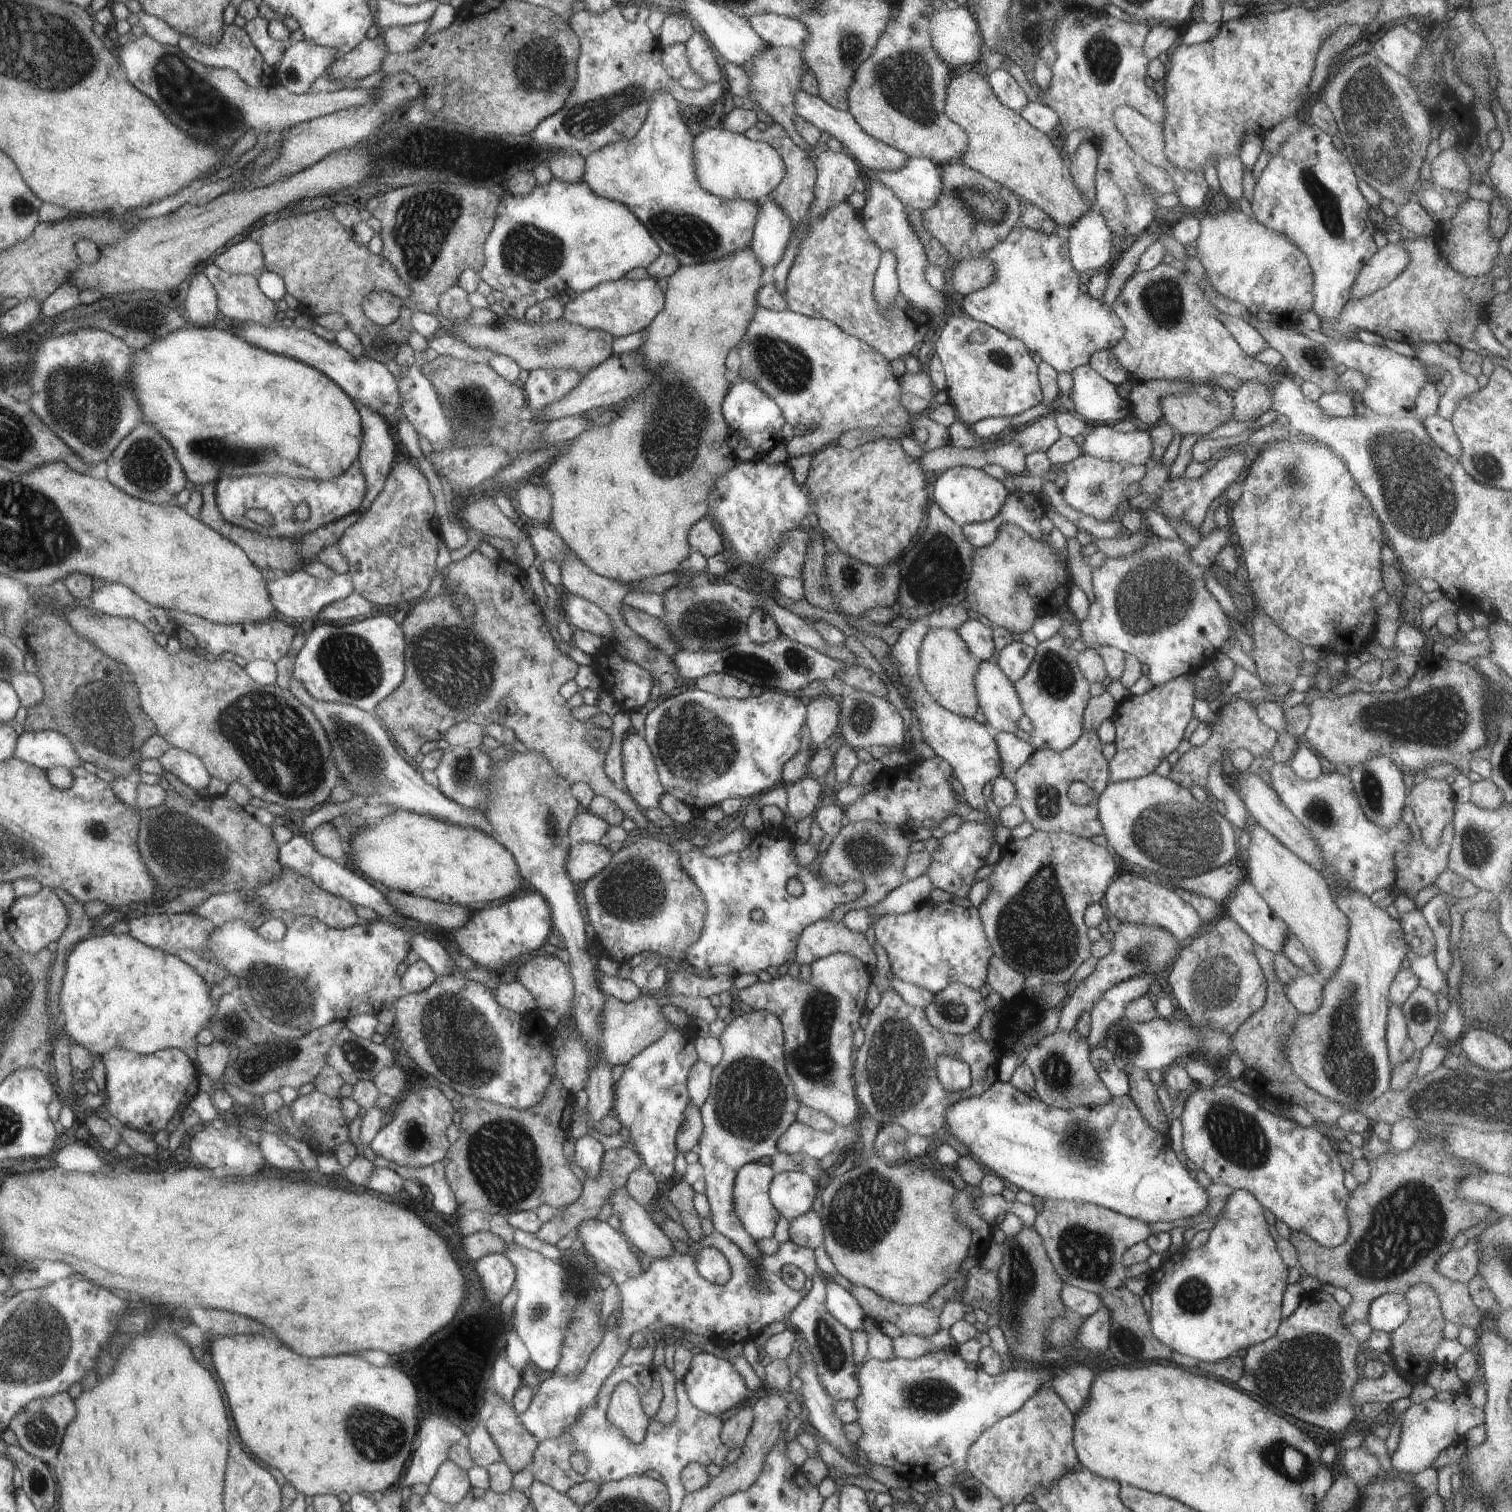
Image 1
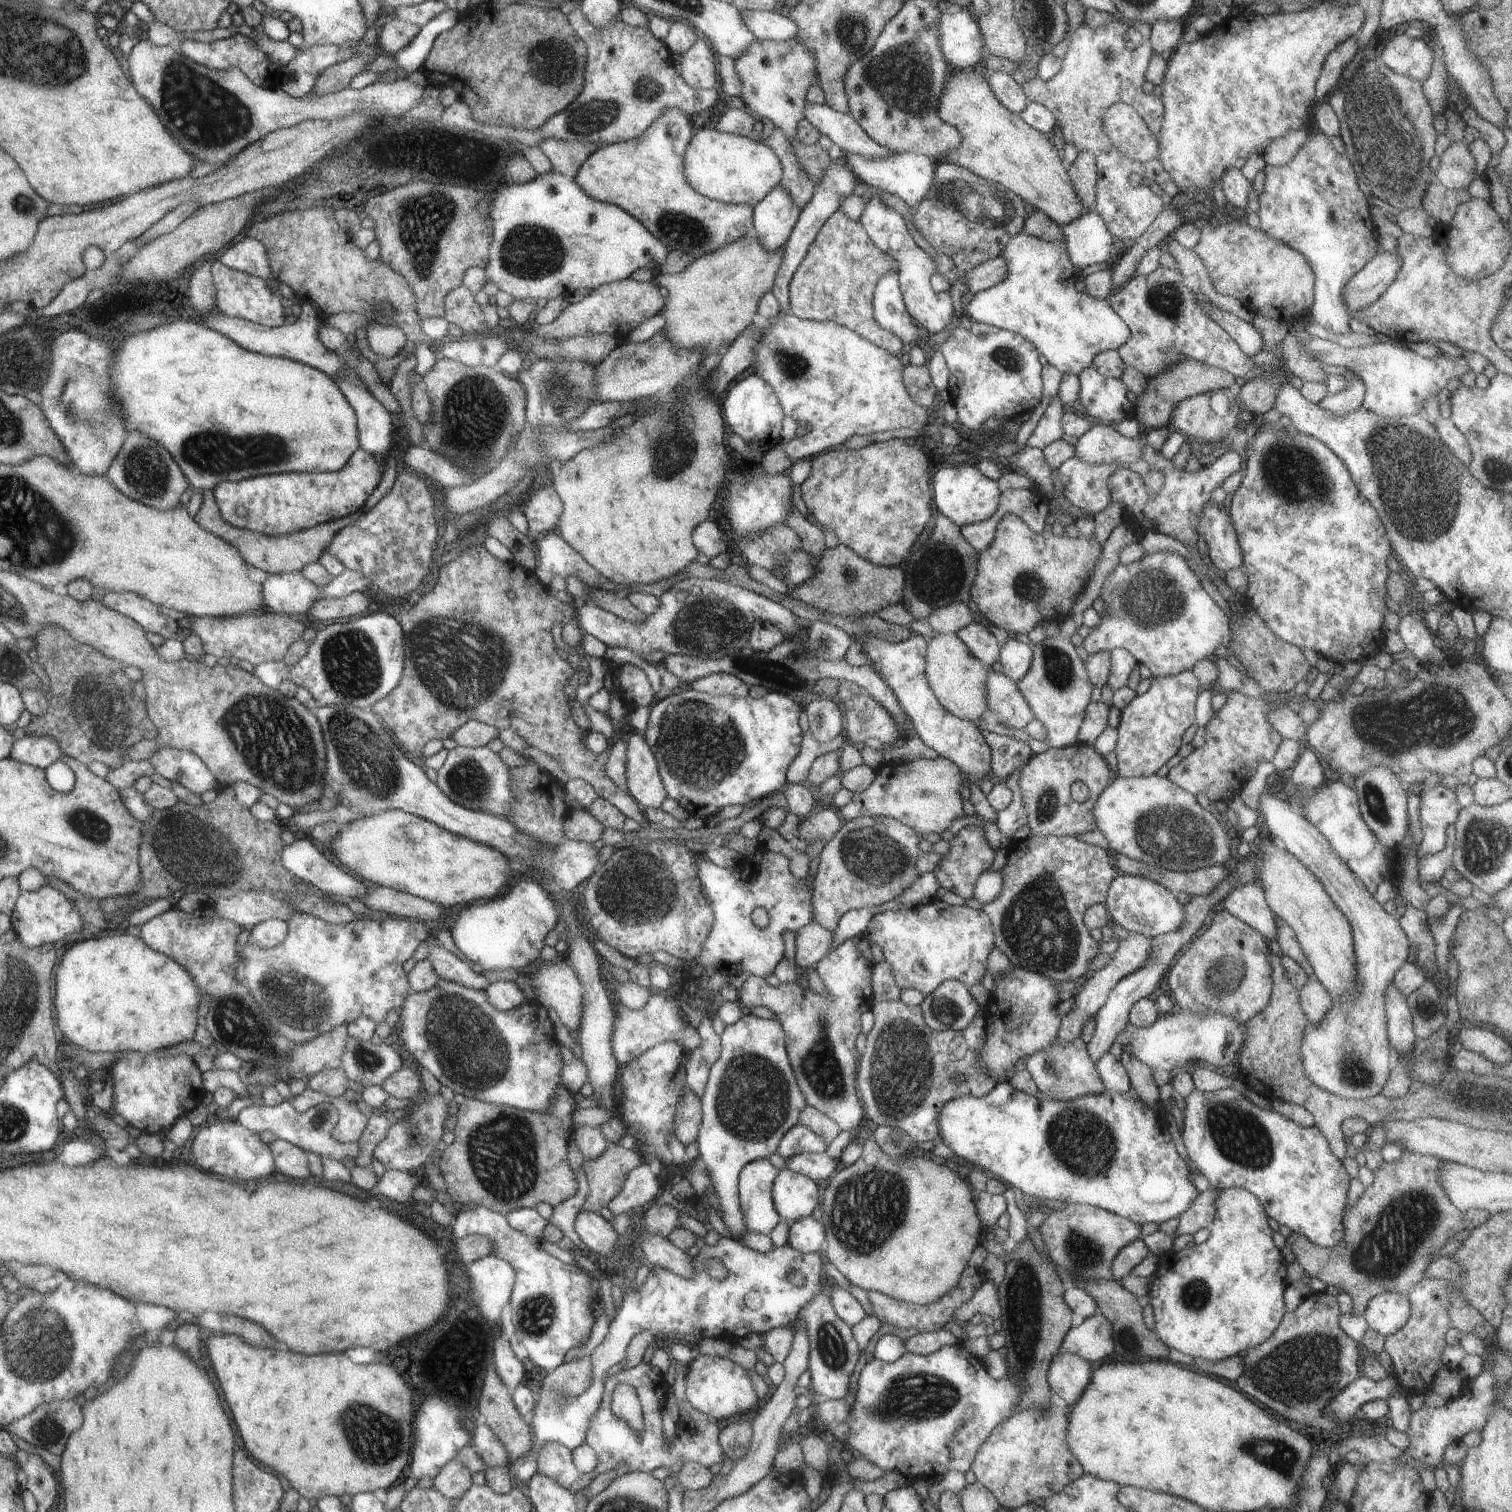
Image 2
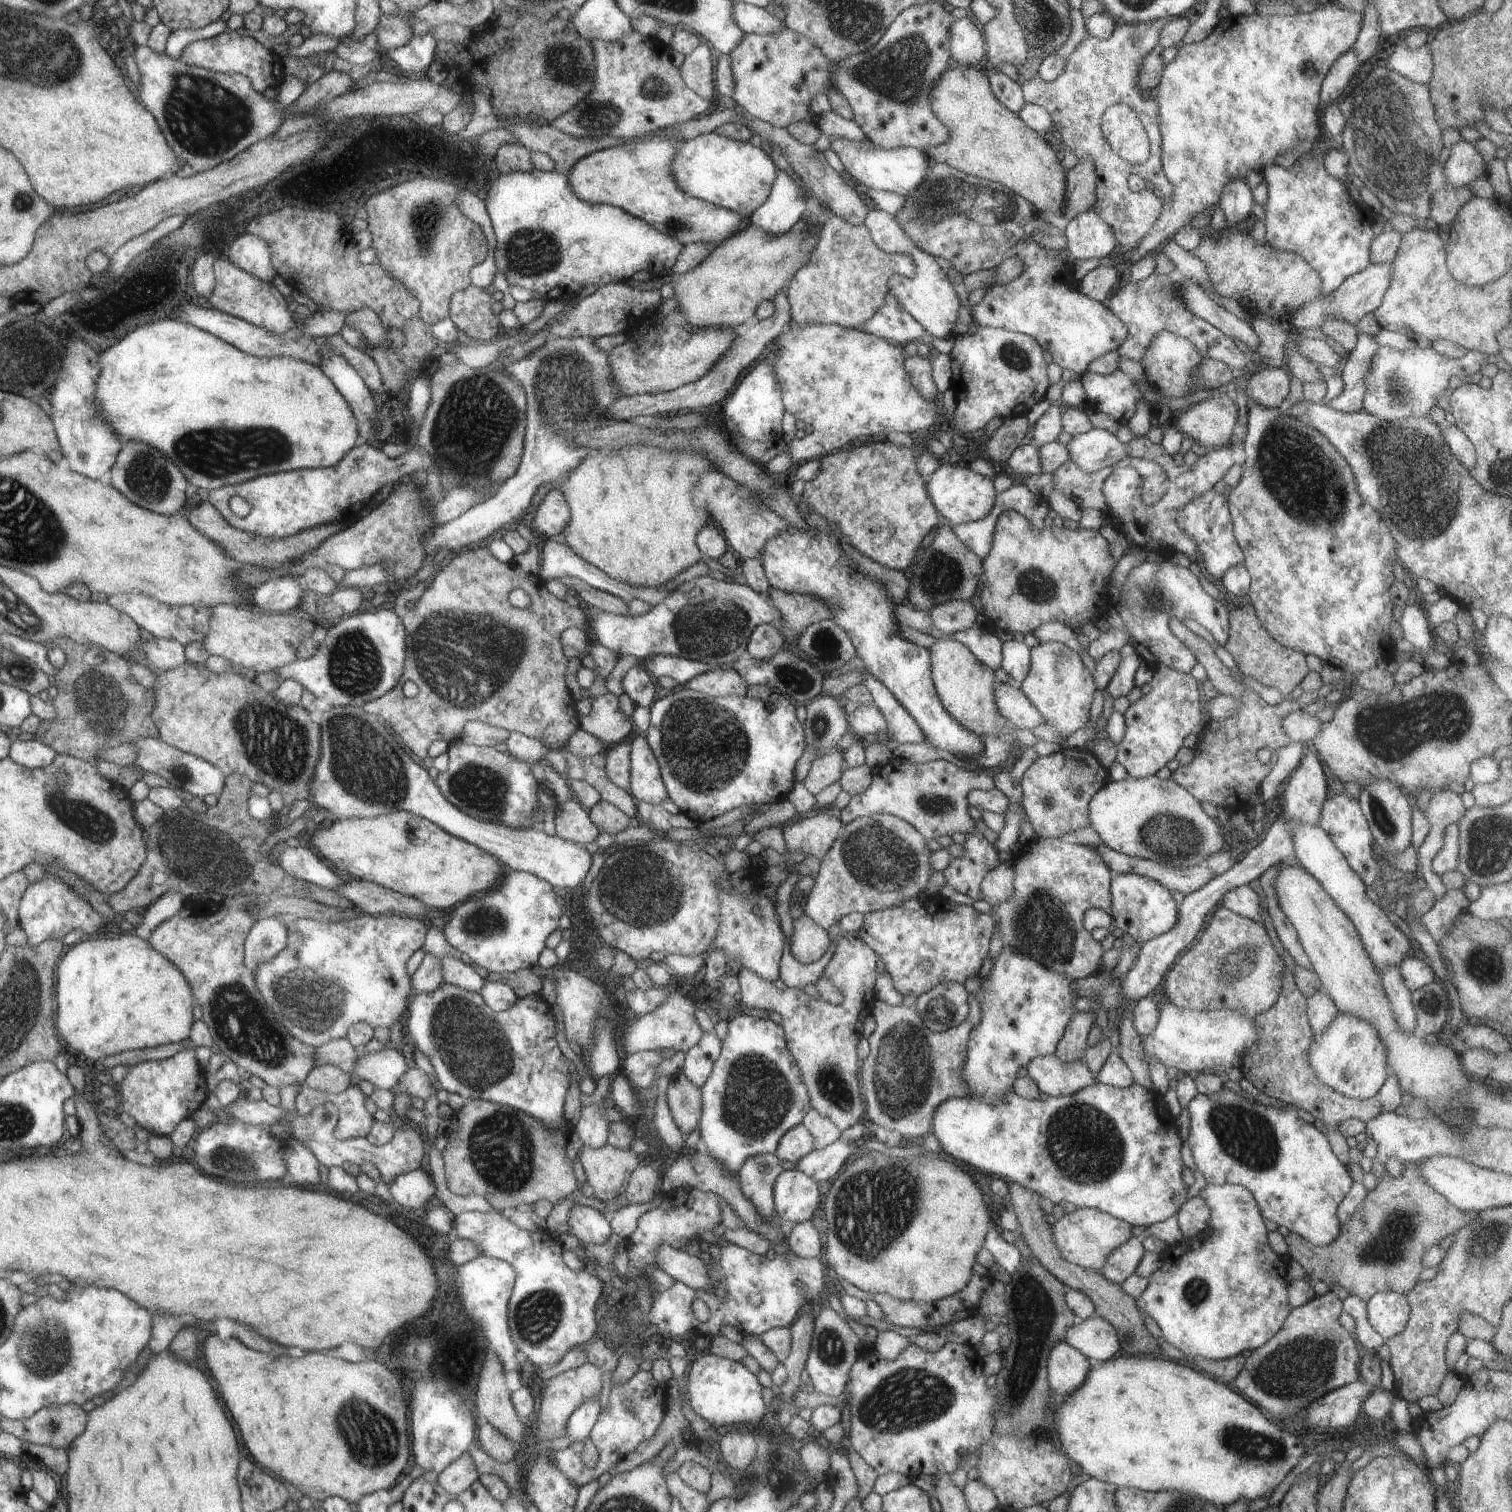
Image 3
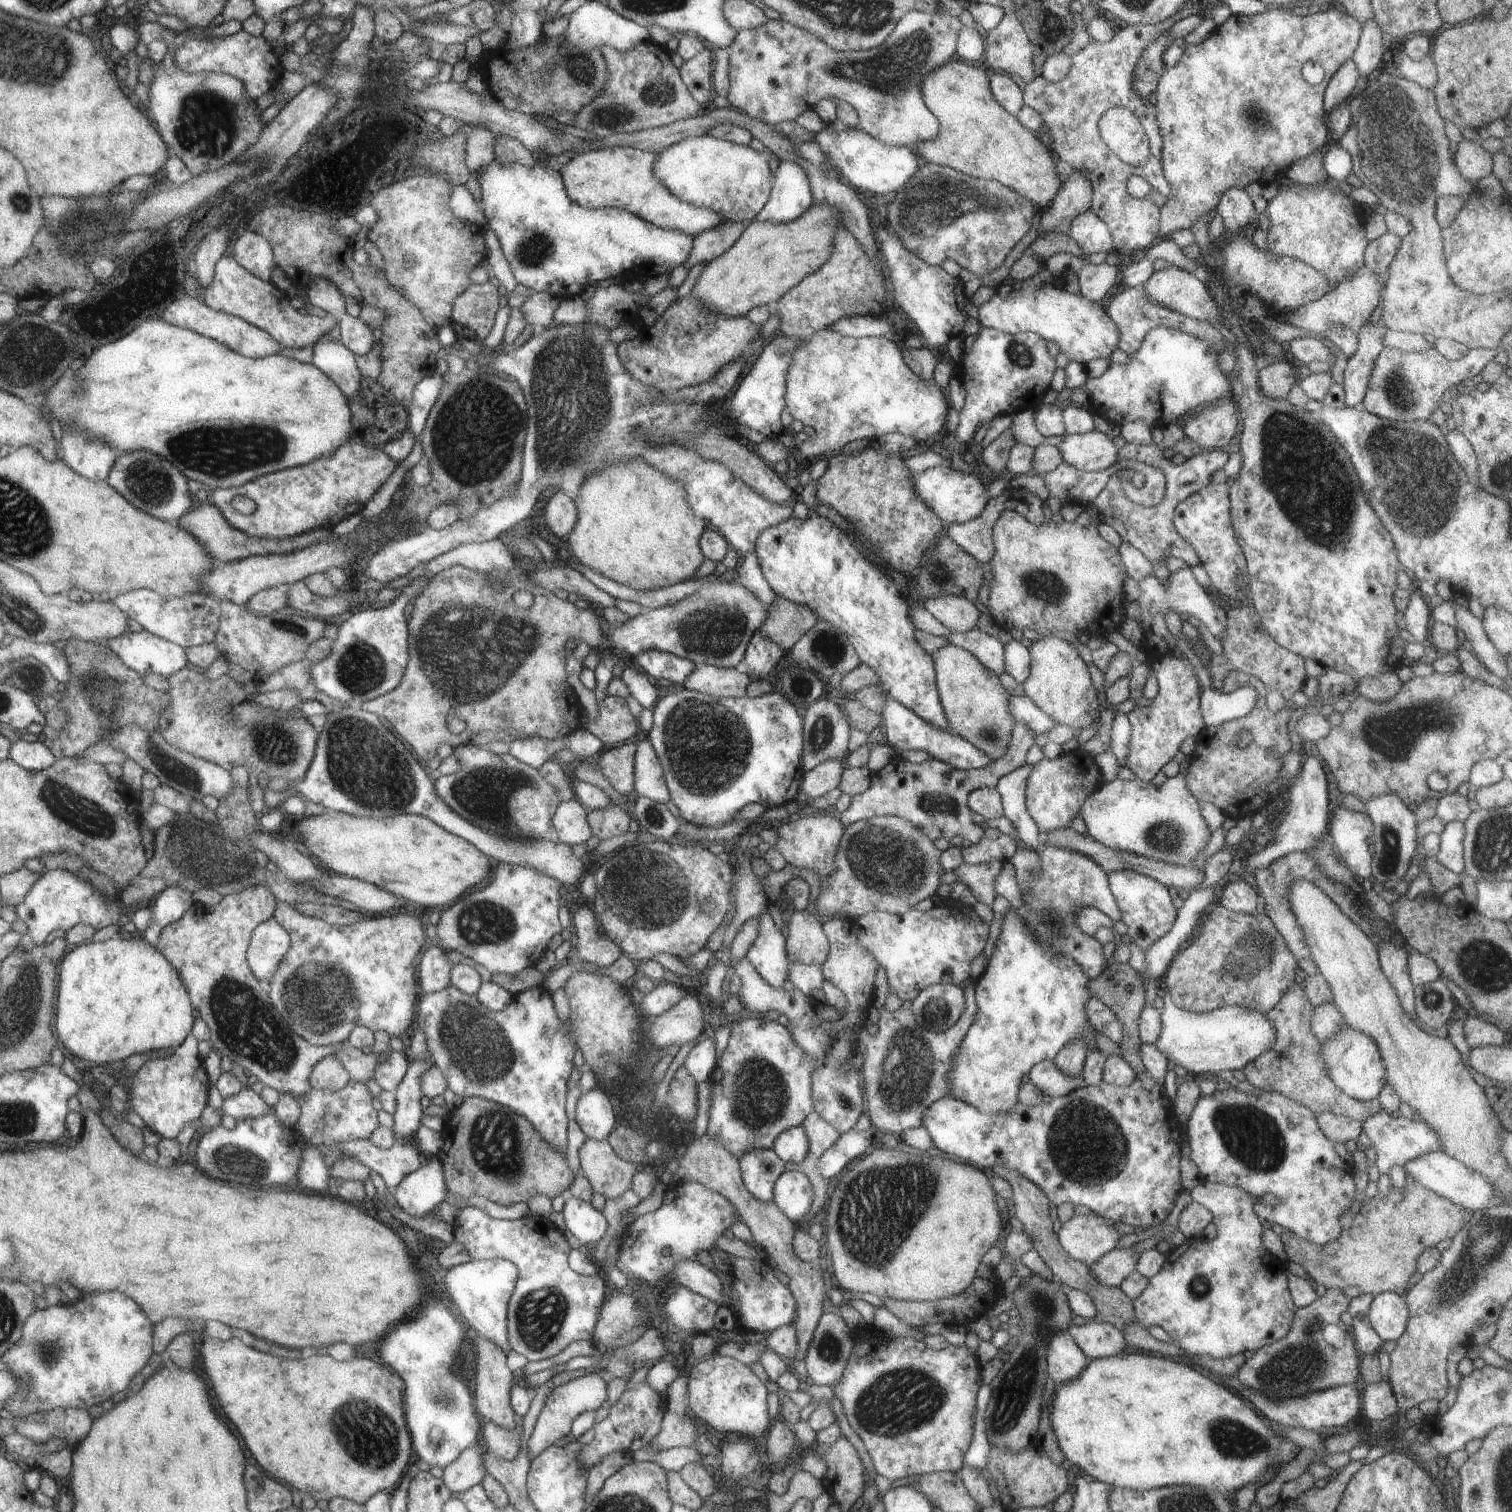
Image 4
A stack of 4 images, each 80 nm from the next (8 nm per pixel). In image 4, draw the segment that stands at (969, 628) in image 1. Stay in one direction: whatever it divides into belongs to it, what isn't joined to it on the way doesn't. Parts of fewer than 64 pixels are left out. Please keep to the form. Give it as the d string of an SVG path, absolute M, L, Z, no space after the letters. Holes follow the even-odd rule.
M977 627L965 632L946 634L943 639L970 652L978 662L996 675L1005 672L1004 645L997 637L989 636Z

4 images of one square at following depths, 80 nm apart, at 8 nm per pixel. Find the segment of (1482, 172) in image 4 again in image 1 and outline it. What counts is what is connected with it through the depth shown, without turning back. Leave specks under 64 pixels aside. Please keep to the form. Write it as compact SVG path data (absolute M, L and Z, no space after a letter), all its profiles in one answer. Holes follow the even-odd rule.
M1455 146L1444 149L1431 165L1431 180L1437 187L1466 193L1470 185L1470 166Z

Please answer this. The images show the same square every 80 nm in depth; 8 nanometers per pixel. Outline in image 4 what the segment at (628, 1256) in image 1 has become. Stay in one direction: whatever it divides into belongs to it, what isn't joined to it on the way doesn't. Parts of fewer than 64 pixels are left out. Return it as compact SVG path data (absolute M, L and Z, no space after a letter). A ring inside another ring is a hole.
M578 1197L567 1199L561 1213L568 1232L574 1234L581 1244L592 1248L603 1238L609 1226L602 1213Z

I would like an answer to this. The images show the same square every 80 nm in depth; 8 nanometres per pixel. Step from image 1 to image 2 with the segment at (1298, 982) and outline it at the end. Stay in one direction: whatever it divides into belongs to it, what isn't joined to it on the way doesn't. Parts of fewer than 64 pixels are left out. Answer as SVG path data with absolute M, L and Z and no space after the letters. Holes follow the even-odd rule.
M1314 974L1309 976L1309 981L1299 990L1299 1001L1307 1022L1313 1025L1320 1024L1333 1004L1328 991Z

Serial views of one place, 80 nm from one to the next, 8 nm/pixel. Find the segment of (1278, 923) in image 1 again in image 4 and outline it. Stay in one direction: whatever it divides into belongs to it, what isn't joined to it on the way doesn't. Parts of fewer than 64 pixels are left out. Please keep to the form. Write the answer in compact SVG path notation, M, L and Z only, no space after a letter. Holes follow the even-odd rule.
M1242 879L1230 882L1222 890L1220 905L1238 913L1258 913L1261 903L1256 892Z

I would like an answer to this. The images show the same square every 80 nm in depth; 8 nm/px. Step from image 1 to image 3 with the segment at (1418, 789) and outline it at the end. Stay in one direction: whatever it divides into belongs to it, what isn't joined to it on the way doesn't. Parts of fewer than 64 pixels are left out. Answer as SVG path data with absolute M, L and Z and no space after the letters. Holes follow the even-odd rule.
M1448 789L1435 792L1424 812L1425 818L1431 823L1431 830L1417 853L1417 864L1436 900L1442 898L1447 888L1431 868L1432 859L1443 848L1446 828L1460 822L1467 811L1462 797Z

